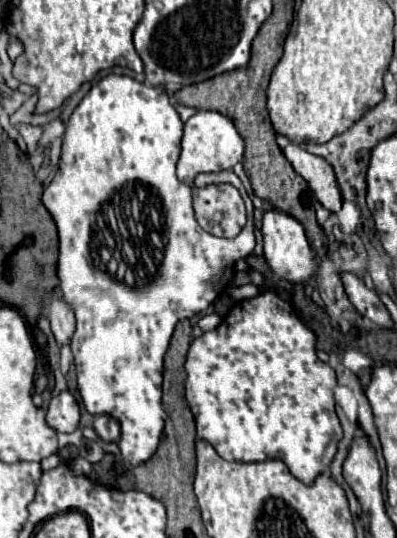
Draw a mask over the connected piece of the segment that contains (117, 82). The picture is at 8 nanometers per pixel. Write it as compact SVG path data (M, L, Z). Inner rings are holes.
M111 74L97 82L73 110L63 136L59 170L43 190L43 204L53 216L58 230L57 276L61 298L73 308L77 320L71 338L77 388L89 414L109 414L119 420L121 438L117 444L121 456L131 466L147 462L155 454L163 434L167 418L161 406L163 356L175 324L187 318L187 314L207 310L223 290L223 280L233 280L235 262L247 258L255 248L251 204L247 214L249 222L239 240L217 238L197 224L193 190L191 186L181 184L175 174L183 129L184 123L161 86L141 84L129 76ZM111 260L119 264L115 274L109 274L107 270Z

